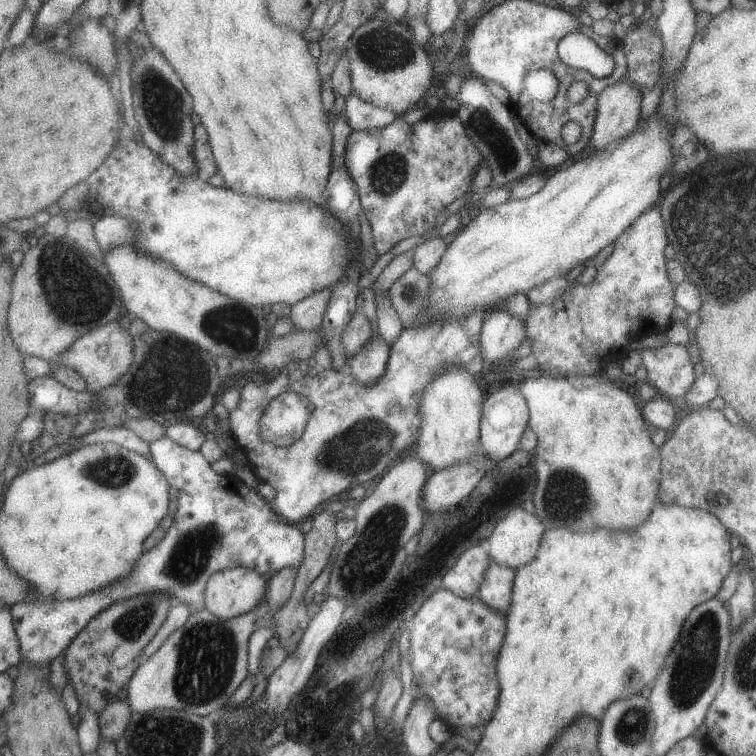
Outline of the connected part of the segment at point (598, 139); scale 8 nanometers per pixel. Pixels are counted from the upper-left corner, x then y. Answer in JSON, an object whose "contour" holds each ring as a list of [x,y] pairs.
{"contour":[[[628,76],[607,85],[596,97],[596,115],[590,136],[590,150],[605,148],[609,143],[614,143],[631,134],[638,128],[640,122],[641,95],[638,87],[630,81]]]}

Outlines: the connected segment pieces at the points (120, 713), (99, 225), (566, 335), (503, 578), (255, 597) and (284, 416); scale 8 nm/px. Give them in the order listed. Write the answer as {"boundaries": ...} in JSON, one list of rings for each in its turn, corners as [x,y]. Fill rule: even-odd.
{"boundaries":[[[[110,697],[107,706],[98,714],[100,738],[114,743],[124,736],[132,715],[126,700],[118,700],[117,697]]],[[[107,215],[93,224],[92,231],[99,250],[107,252],[115,244],[129,244],[136,234],[136,226],[124,216]]],[[[654,206],[643,211],[613,241],[614,248],[596,268],[593,281],[587,286],[567,287],[558,299],[528,308],[525,320],[526,337],[531,338],[530,352],[537,360],[542,374],[552,377],[599,374],[599,360],[613,348],[629,350],[639,340],[654,333],[665,333],[670,327],[671,311],[675,308],[674,285],[668,279],[663,249],[668,243],[666,232]]],[[[490,560],[476,597],[491,610],[506,615],[512,595],[514,571]]],[[[245,567],[215,571],[208,576],[204,590],[204,608],[221,620],[254,610],[266,592],[262,574]]],[[[283,393],[270,399],[259,419],[259,434],[276,447],[299,440],[312,411],[306,396]]]]}

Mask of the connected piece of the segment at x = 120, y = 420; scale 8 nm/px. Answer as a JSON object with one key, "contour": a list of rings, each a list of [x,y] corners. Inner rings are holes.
{"contour":[[[135,316],[129,318],[133,318],[127,331],[131,334],[134,351],[133,360],[127,370],[115,384],[93,393],[100,402],[97,409],[76,415],[54,412],[45,414],[43,432],[31,442],[31,452],[23,457],[23,460],[30,463],[33,458],[49,448],[59,446],[69,438],[80,438],[83,434],[102,426],[114,428],[135,418],[151,418],[159,424],[167,425],[177,420],[203,418],[211,410],[221,391],[219,386],[221,380],[217,376],[219,372],[214,358],[203,349],[195,348],[191,342],[177,336],[171,338],[171,333],[153,330]],[[167,364],[177,364],[177,366],[171,366],[167,370]]]}

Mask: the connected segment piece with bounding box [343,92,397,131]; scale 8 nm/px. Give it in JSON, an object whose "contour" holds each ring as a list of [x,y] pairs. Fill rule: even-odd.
{"contour":[[[353,92],[345,98],[343,114],[353,131],[383,128],[397,116],[393,111],[365,102]]]}

